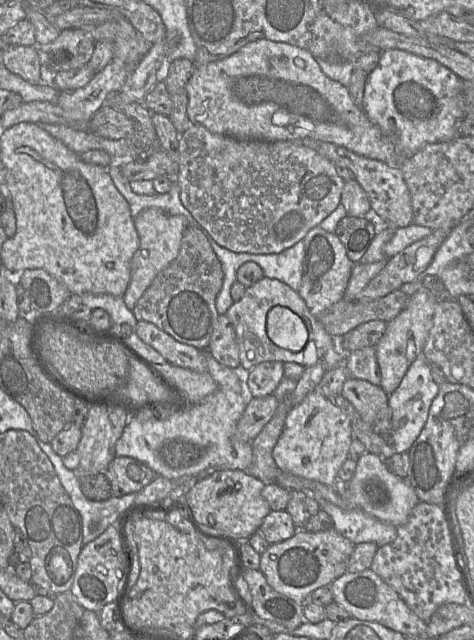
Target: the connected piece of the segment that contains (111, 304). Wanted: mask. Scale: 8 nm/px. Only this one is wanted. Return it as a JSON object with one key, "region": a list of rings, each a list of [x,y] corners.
{"region":[[[84,293],[81,295],[81,301],[83,305],[86,305],[92,310],[103,309],[110,315],[112,321],[111,335],[122,337],[122,324],[130,325],[135,332],[138,321],[133,311],[126,306],[123,297],[109,294]]]}

